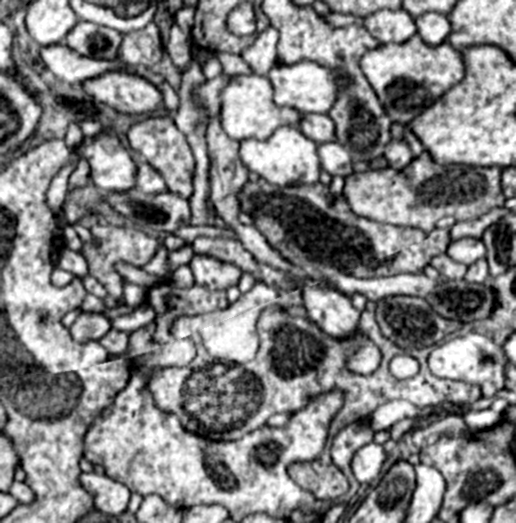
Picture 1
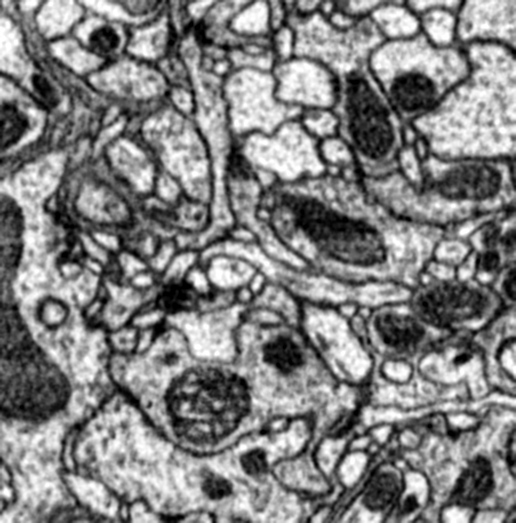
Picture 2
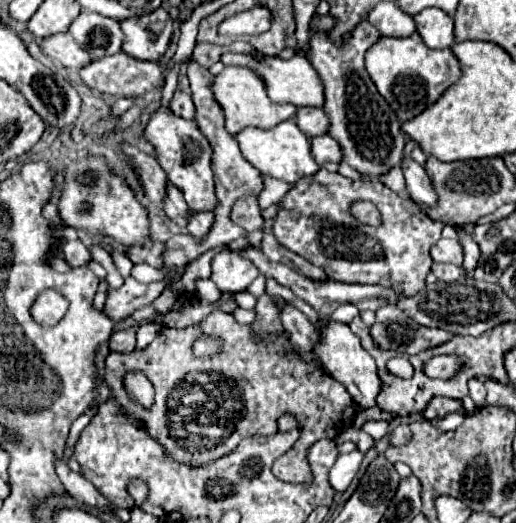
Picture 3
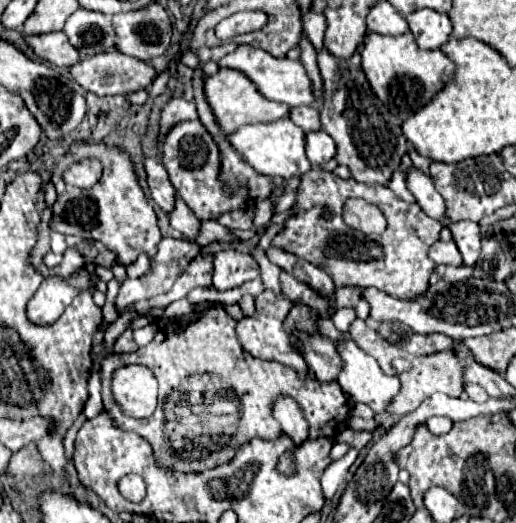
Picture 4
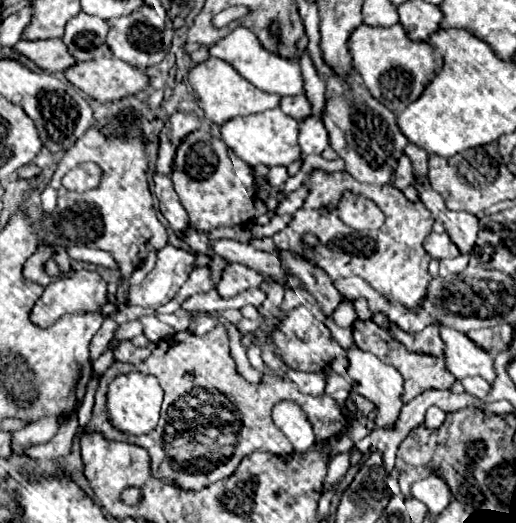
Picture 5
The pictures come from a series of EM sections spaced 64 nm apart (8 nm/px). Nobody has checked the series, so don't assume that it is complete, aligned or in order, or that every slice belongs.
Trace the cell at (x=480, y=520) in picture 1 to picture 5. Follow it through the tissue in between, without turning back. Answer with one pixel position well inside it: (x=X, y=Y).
(x=433, y=493)

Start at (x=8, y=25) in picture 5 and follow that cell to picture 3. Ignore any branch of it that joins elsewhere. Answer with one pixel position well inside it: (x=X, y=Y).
(x=22, y=8)

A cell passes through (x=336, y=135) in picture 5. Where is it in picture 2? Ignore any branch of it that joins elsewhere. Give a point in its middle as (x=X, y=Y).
(x=368, y=122)

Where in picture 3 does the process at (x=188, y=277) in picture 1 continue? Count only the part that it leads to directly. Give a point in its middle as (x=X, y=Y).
(x=206, y=290)

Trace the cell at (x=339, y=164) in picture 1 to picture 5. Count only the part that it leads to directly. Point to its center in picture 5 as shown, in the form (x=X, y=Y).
(x=313, y=137)

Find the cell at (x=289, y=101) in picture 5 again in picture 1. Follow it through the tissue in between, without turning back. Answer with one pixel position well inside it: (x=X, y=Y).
(x=319, y=128)

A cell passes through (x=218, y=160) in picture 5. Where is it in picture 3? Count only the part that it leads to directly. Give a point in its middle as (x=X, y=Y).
(x=186, y=154)

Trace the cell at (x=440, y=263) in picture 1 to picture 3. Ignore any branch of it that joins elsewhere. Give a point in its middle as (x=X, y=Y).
(x=450, y=273)

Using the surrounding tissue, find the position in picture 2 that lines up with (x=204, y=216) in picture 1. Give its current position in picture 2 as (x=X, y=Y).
(x=215, y=213)

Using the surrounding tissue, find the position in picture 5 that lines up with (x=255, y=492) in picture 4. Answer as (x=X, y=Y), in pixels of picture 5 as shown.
(x=259, y=500)

